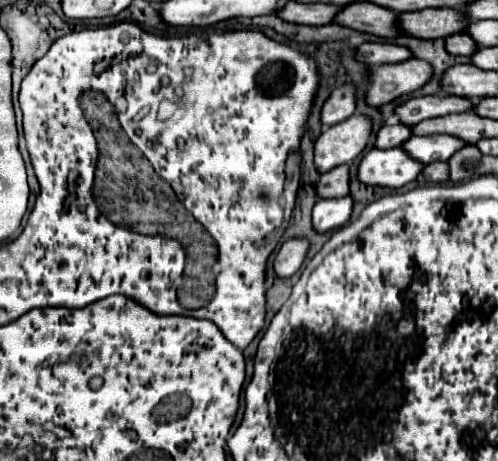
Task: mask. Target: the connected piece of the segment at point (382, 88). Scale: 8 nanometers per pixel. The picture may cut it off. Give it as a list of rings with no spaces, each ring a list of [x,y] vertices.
[[[410,58],[400,64],[386,64],[372,68],[372,84],[366,94],[368,104],[382,106],[404,94],[412,94],[428,84],[432,78],[432,64],[426,60]]]

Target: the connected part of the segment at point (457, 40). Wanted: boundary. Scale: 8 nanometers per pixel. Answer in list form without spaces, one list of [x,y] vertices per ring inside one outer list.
[[[452,34],[450,38],[446,38],[446,50],[454,56],[472,56],[478,46],[468,34]]]

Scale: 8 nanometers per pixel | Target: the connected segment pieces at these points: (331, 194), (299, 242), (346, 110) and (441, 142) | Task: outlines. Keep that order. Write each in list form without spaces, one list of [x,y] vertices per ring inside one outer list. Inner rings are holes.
[[[342,164],[322,174],[316,192],[320,198],[340,198],[348,194],[348,188],[350,188],[350,164]]]
[[[290,238],[282,244],[276,260],[274,260],[274,270],[280,278],[290,278],[292,274],[296,274],[302,266],[302,262],[306,260],[310,242],[308,238]]]
[[[344,84],[336,88],[322,108],[322,122],[324,126],[338,124],[350,118],[356,110],[356,88],[352,84]]]
[[[412,136],[408,142],[402,144],[402,148],[412,158],[430,164],[430,162],[452,158],[452,154],[456,154],[464,144],[466,142],[462,142],[460,138],[450,138],[450,136],[428,136],[428,138]]]

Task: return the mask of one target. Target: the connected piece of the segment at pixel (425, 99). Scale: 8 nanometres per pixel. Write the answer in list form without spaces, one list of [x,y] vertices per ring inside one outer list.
[[[436,94],[436,96],[420,96],[410,98],[408,102],[396,108],[402,124],[416,126],[426,118],[438,118],[442,114],[456,114],[456,112],[470,112],[474,108],[472,100],[450,96],[450,94]]]

